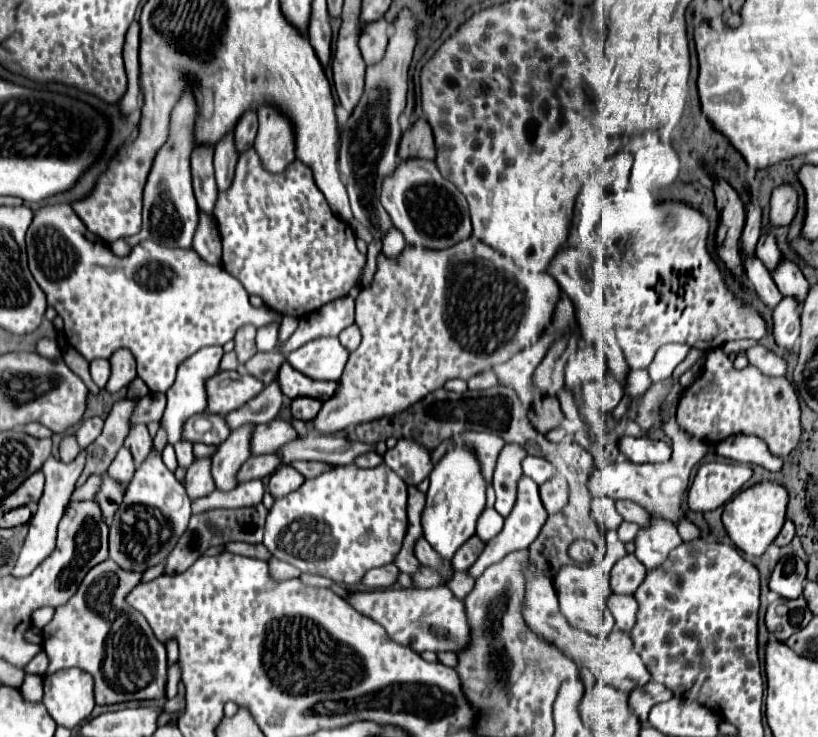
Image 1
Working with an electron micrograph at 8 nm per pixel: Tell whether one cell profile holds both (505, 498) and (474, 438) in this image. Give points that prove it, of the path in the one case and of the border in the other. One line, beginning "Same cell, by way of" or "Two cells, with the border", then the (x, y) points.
Two cells, with the border (494, 508), (496, 491), (494, 491), (493, 486), (493, 474), (505, 443)

